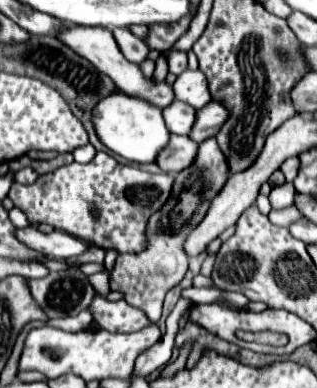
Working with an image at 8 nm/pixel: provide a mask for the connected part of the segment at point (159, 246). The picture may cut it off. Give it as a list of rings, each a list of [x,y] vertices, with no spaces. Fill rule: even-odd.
[[[213,137],[203,141],[199,145],[195,163],[177,175],[169,201],[157,213],[151,215],[147,225],[149,237],[147,249],[141,251],[139,255],[119,255],[115,261],[115,267],[111,271],[111,289],[125,293],[125,301],[147,313],[153,323],[157,323],[161,317],[165,293],[171,287],[175,287],[187,271],[189,257],[183,251],[183,241],[205,217],[211,199],[219,193],[219,189],[227,181],[227,171],[229,171],[227,163],[217,147],[217,141]]]

